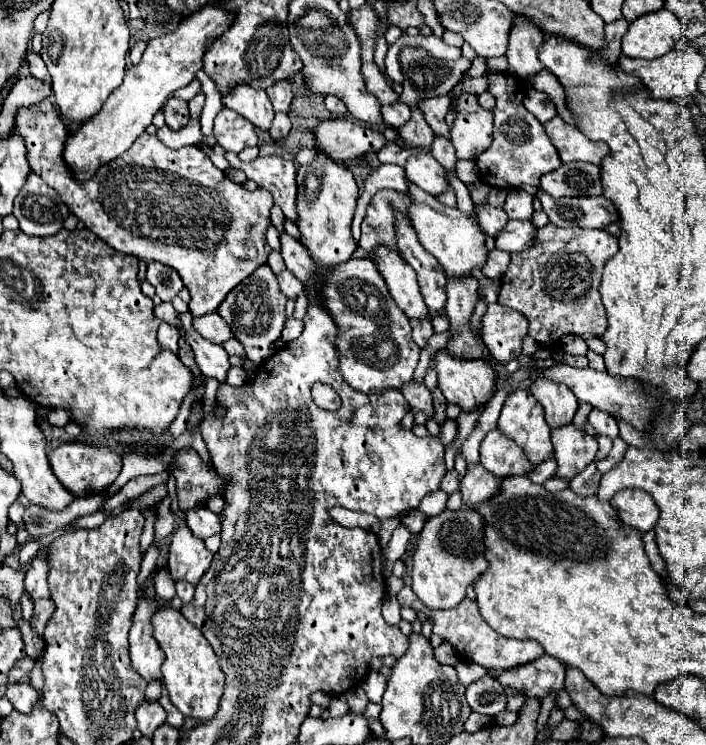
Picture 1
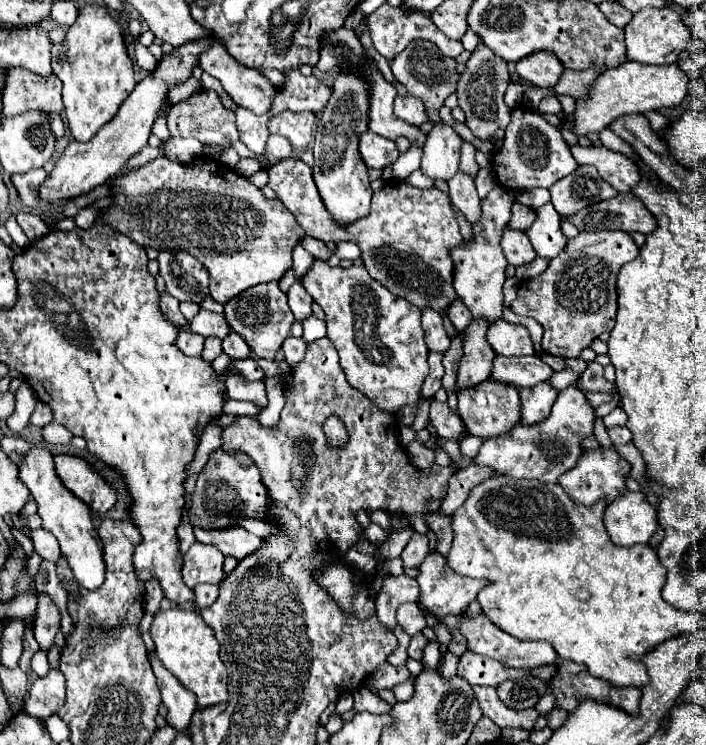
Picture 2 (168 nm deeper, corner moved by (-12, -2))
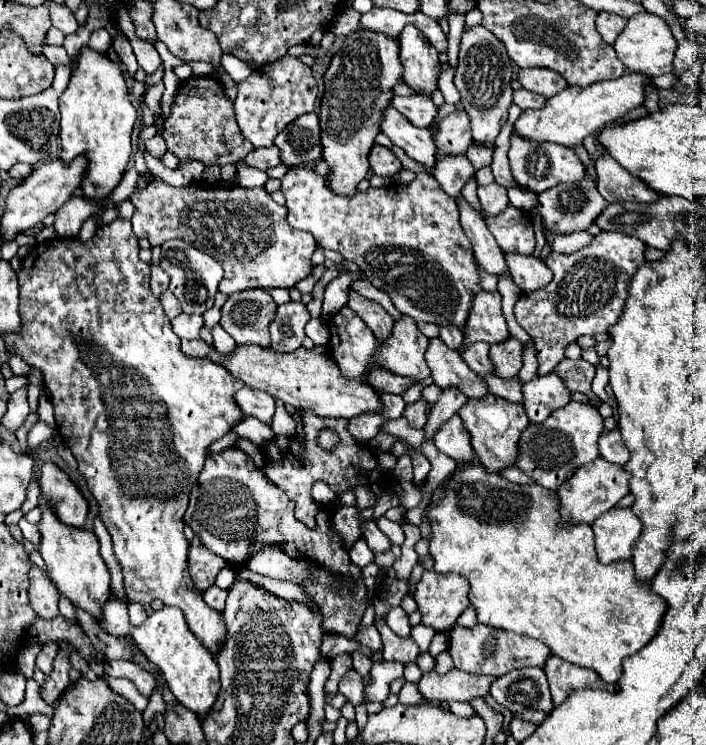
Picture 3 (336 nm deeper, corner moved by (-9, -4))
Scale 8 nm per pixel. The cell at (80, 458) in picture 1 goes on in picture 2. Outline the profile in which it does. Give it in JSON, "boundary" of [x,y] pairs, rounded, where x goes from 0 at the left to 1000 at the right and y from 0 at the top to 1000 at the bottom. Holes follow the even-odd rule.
{"boundary":[[[79,611],[79,635],[91,654],[116,670],[133,689],[150,689],[164,675],[164,656],[133,627],[108,611]]]}

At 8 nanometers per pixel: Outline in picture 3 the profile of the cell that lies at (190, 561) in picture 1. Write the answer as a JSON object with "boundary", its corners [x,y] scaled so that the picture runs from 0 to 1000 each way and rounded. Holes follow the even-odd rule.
{"boundary":[[[271,734],[268,737],[268,769],[279,791],[290,793],[293,788],[302,785],[307,769],[319,761],[322,756],[310,748],[302,745],[290,734]]]}

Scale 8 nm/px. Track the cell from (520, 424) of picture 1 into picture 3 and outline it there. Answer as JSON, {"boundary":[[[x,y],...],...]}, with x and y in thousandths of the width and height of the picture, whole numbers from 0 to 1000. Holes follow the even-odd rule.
{"boundary":[[[786,501],[758,506],[741,517],[741,546],[752,568],[769,568],[786,549],[809,538],[809,525]]]}

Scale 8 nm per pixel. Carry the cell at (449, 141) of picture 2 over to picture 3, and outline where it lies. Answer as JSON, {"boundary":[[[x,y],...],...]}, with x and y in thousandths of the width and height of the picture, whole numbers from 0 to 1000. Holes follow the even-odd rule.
{"boundary":[[[644,149],[622,165],[622,179],[616,181],[619,205],[625,205],[625,203],[659,205],[667,189],[670,187],[667,187],[664,154],[659,149]]]}

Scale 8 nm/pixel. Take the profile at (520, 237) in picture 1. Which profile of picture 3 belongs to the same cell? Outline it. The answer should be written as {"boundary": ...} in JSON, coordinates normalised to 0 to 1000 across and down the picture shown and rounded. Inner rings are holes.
{"boundary":[[[772,310],[772,321],[780,326],[783,337],[814,340],[823,332],[831,332],[840,323],[840,315],[834,310],[820,310],[800,315],[778,315],[778,310]]]}

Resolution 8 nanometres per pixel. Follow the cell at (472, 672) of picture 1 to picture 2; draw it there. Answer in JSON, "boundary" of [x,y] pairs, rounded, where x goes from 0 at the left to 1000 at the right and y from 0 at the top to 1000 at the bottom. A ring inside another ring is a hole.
{"boundary":[[[694,919],[670,921],[671,933],[680,944],[683,957],[697,965],[705,976],[739,976],[754,979],[756,968],[762,965],[762,954],[756,949],[742,954],[725,954],[708,941],[703,925]]]}

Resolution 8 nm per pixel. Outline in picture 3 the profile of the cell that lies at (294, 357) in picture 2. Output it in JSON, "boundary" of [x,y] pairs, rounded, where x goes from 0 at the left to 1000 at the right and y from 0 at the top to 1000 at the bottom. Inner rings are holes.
{"boundary":[[[273,455],[273,458],[256,458],[256,471],[265,479],[282,479],[296,482],[313,493],[319,493],[330,506],[341,509],[356,522],[367,522],[381,528],[390,536],[398,536],[404,544],[412,544],[426,552],[443,552],[452,560],[483,560],[483,562],[500,562],[511,554],[540,554],[542,541],[540,533],[528,519],[520,514],[511,514],[506,509],[489,509],[472,482],[472,474],[466,466],[446,466],[432,468],[424,466],[415,474],[392,474],[384,466],[367,466],[361,460],[336,463],[330,474],[313,477],[302,463]]]}

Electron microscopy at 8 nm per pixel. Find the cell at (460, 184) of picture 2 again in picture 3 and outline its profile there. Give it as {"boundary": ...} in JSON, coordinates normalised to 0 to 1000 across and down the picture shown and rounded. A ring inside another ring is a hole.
{"boundary":[[[653,267],[653,272],[647,275],[653,286],[653,305],[670,329],[670,340],[678,358],[701,372],[721,369],[715,342],[710,332],[704,332],[704,323],[698,321],[695,310],[687,305],[687,299],[681,299],[681,289],[676,289],[676,283],[670,283],[659,267]]]}

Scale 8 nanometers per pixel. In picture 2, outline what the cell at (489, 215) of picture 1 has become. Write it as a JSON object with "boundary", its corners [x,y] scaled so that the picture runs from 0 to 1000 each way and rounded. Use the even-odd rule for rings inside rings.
{"boundary":[[[722,305],[714,307],[711,334],[714,334],[714,342],[717,342],[720,353],[725,353],[731,358],[742,356],[742,353],[748,353],[759,345],[745,313],[742,310],[725,310]]]}

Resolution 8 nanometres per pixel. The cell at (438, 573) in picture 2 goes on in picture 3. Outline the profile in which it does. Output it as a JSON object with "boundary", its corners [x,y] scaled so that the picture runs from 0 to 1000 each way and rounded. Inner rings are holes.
{"boundary":[[[602,766],[588,791],[588,807],[599,826],[599,836],[616,847],[633,850],[664,815],[664,783],[653,772],[619,772]]]}

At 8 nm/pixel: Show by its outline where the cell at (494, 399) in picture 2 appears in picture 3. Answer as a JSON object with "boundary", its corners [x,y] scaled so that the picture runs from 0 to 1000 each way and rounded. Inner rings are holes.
{"boundary":[[[690,530],[687,536],[664,536],[653,552],[650,560],[656,562],[661,579],[667,581],[667,597],[678,616],[678,621],[687,627],[690,635],[710,635],[718,627],[727,627],[732,619],[732,592],[738,581],[746,576],[749,562],[744,557],[744,549],[732,541],[721,541],[710,533]]]}

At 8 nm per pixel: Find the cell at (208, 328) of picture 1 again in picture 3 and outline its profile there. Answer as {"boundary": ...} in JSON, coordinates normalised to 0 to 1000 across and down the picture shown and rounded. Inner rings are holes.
{"boundary":[[[256,420],[254,426],[242,428],[242,439],[254,455],[282,455],[282,444],[288,439],[288,426]]]}

